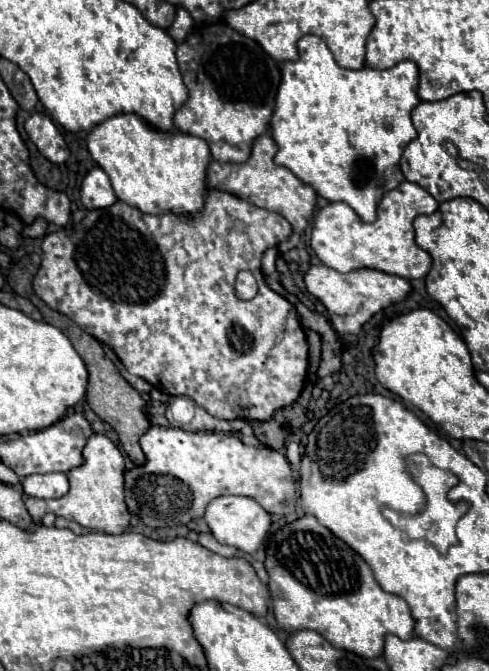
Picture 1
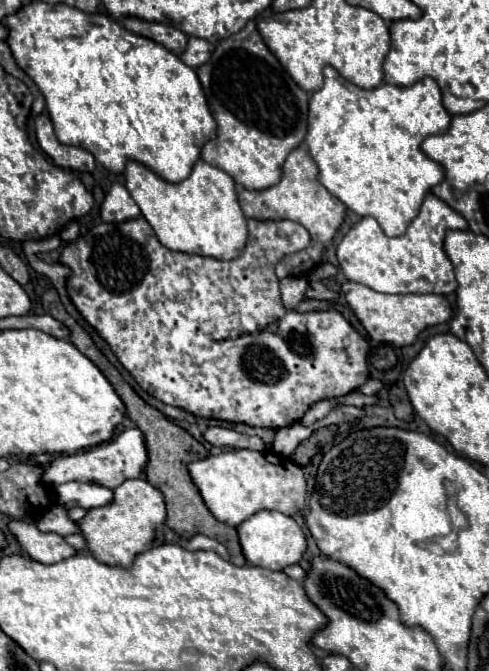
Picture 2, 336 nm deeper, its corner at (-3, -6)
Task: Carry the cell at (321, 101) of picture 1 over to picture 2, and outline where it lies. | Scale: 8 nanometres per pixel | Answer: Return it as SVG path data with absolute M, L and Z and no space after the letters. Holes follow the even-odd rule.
M325 67L323 75L323 89L315 91L309 101L309 131L305 137L309 153L319 167L319 181L357 215L375 217L385 235L399 237L417 217L423 197L445 179L445 169L421 151L421 143L429 135L441 135L451 125L451 115L443 107L439 85L425 77L411 87L383 83L377 89L367 91L347 83L333 67Z

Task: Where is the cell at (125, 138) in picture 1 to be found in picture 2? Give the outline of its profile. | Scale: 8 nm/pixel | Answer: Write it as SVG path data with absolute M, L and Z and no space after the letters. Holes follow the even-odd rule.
M199 159L195 163L191 175L185 181L167 183L165 179L155 175L151 169L147 169L145 165L141 165L137 161L129 161L127 169L125 169L125 187L131 193L133 201L139 205L141 215L153 227L157 239L167 249L189 253L189 255L207 255L207 257L221 259L221 261L231 261L231 259L239 257L239 253L243 253L243 249L247 245L247 219L237 201L237 185L225 171Z

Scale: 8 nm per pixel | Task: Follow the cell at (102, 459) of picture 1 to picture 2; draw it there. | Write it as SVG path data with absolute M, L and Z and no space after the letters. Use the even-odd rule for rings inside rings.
M127 479L113 493L115 499L111 505L89 509L87 515L77 521L77 525L81 527L89 551L97 561L129 569L139 553L151 549L163 537L161 529L165 523L165 501L159 489L143 479Z

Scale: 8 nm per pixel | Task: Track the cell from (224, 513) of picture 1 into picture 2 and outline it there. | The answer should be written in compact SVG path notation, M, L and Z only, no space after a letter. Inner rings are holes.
M259 511L251 519L243 521L237 527L237 531L239 531L239 541L247 561L263 569L283 571L285 567L299 563L307 549L307 537L303 529L295 523L293 517L287 517L279 511Z

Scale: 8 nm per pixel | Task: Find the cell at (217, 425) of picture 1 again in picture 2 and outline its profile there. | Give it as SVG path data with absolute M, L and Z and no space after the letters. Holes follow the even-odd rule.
M209 427L203 437L205 437L205 441L209 441L215 447L265 451L265 443L261 437L249 437L249 435L243 435L233 429L225 429L225 427Z

